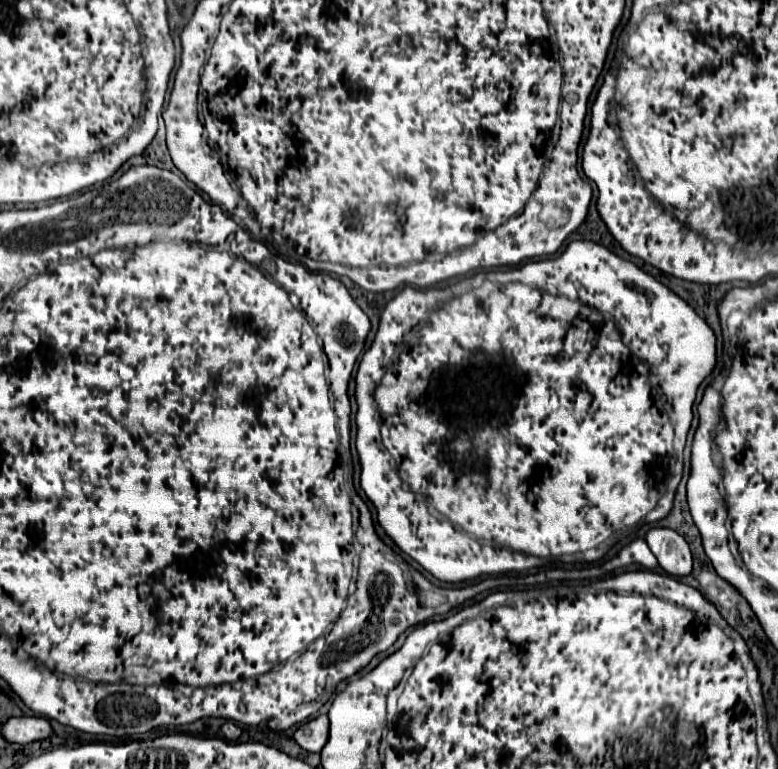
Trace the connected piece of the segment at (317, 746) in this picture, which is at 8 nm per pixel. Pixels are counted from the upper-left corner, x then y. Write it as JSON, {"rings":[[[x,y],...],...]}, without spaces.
{"rings":[[[325,714],[301,724],[295,732],[297,744],[307,752],[321,752],[329,738],[329,720]]]}

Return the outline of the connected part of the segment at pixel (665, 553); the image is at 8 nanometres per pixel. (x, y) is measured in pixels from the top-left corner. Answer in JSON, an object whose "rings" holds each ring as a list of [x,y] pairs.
{"rings":[[[653,528],[645,536],[651,552],[657,556],[659,566],[671,576],[691,574],[693,558],[683,536],[669,528]]]}

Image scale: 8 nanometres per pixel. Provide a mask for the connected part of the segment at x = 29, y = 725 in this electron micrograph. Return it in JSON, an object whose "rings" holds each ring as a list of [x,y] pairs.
{"rings":[[[21,716],[21,718],[9,718],[9,722],[3,726],[1,732],[7,742],[31,744],[35,740],[47,738],[53,732],[53,728],[49,720],[43,716]]]}

